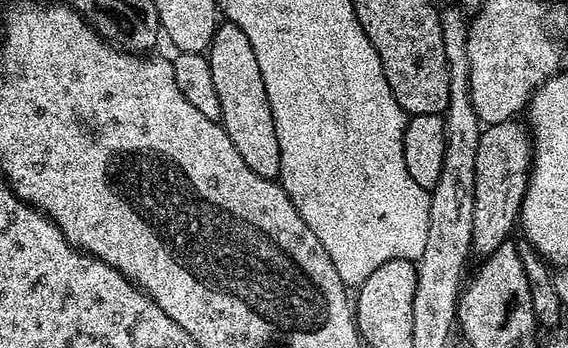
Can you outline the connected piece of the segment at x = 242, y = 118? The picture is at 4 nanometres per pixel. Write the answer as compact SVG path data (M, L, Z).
M220 23L216 26L216 34L212 44L206 50L210 63L210 75L214 75L214 91L218 91L220 104L220 121L226 135L230 135L230 143L242 155L242 163L254 175L267 179L276 179L280 176L280 152L278 151L278 135L274 127L274 115L270 111L270 103L266 99L266 87L262 83L262 73L258 71L258 61L254 59L254 49L246 35L242 35L239 27L231 23Z

